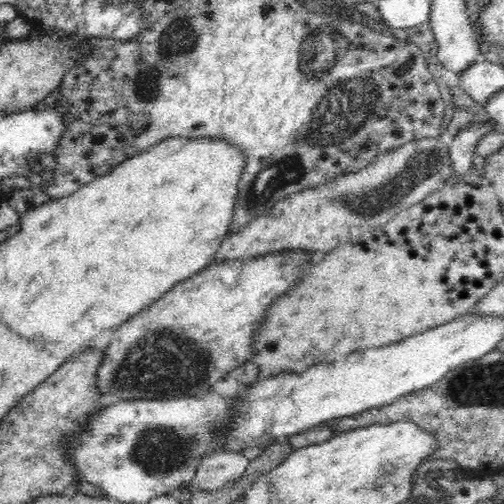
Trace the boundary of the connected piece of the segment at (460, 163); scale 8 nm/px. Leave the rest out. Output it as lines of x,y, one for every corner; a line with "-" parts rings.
482,122
478,123
477,127
472,125
467,129
462,129
453,138
452,144
449,146
453,176
462,176
473,170
472,155
475,153
475,146
490,132
492,132
491,128
486,125
486,122

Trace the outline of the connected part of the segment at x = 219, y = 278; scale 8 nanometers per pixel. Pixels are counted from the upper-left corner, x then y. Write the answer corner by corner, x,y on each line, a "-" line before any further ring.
286,249
283,252
276,252
276,253
266,253
260,256
252,256
252,258
244,258
244,260
222,260
222,262
212,262
210,266
206,267
205,269
202,269
200,272
197,272
194,274
194,276
186,277
186,280
183,280
182,282
179,282
176,284
176,286
173,286
173,289
168,290
168,292
165,292
158,300
155,300
150,306
147,306
144,310
141,310
138,314
135,314
133,317
130,317
124,324
121,324
120,326
117,326
116,329
114,329
114,335
112,335
112,338
110,340
110,343
108,344
108,347
104,351
104,360
102,360
102,366
98,368
98,377
96,377
96,386
98,387
98,391
102,393
102,395
114,395
115,398
118,398
121,401
138,401
138,400
151,400
151,399
174,399
174,398
196,398
196,399
202,399
204,398
204,394
208,393
208,390
210,389
210,386
212,386
215,382
218,382
218,380
222,380
226,377
226,374
230,370
234,370
234,368
242,366
244,363
246,363
250,358
253,358
254,351
252,351
252,346
254,346
254,342
252,342
252,338
256,336
254,332
258,330
259,324
263,321
261,318
264,316
264,313
266,312
266,309
271,305
271,302
278,297
281,297
283,294
286,294
298,281
299,278
307,272
307,268
312,264
314,258
319,257
318,253
312,252
310,250
292,250
292,249

